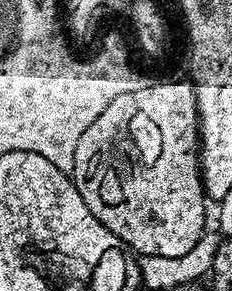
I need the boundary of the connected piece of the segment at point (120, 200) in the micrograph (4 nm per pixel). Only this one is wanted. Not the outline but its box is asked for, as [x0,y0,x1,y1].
[71,78,207,258]

